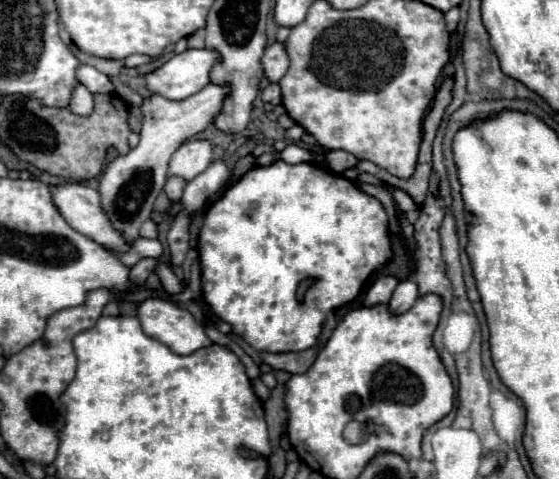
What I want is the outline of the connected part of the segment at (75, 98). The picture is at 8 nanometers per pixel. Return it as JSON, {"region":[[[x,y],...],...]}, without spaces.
{"region":[[[81,85],[73,87],[73,95],[67,109],[73,111],[75,115],[89,115],[89,111],[93,111],[93,95],[87,91],[87,87]]]}

